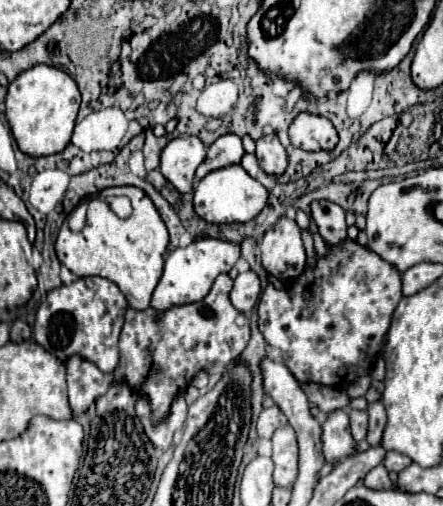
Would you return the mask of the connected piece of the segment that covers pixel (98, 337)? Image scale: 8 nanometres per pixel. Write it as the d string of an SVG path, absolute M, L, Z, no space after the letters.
M78 277L70 285L52 289L44 303L40 303L34 321L34 341L60 361L78 353L80 357L96 363L104 373L114 373L120 361L118 337L126 305L126 297L112 281L104 277Z

